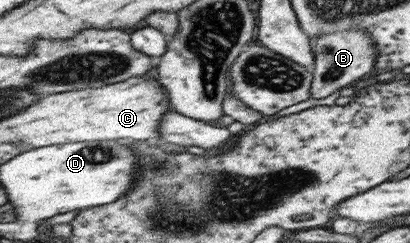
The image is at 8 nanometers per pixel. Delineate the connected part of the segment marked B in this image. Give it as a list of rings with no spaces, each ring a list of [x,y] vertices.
[[[351,30],[351,32],[337,32],[337,34],[322,34],[313,40],[313,49],[316,56],[316,62],[313,66],[314,82],[311,87],[312,98],[329,98],[331,94],[340,91],[363,78],[365,74],[374,70],[376,60],[378,59],[378,50],[376,42],[369,38],[365,30]]]

